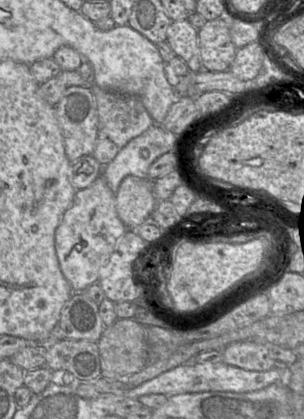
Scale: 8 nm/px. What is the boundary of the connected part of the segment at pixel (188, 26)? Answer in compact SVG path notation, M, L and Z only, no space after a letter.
M188 20L173 21L170 25L166 41L176 56L181 57L191 72L202 68L198 46L198 30Z

